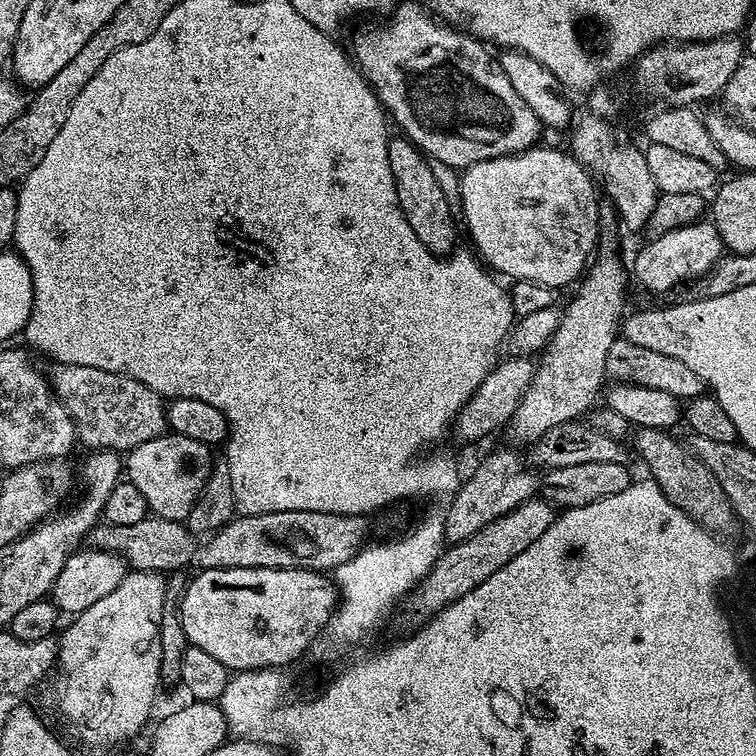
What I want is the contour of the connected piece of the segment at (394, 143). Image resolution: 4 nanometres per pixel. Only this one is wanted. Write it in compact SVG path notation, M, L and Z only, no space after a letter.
M407 138L389 139L388 157L390 158L390 174L396 179L398 190L398 206L402 206L402 214L406 214L406 222L410 222L410 230L418 234L422 246L436 256L449 255L457 247L456 220L452 217L454 205L442 194L438 181L434 179L434 170L429 157L420 151L418 145Z

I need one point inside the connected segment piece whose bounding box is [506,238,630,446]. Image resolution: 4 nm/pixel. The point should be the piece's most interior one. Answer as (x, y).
(572, 369)

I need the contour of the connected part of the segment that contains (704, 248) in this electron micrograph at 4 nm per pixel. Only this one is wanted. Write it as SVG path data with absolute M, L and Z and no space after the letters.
M704 218L697 220L695 224L687 224L678 230L670 230L660 236L651 237L647 242L649 244L644 244L637 250L632 264L630 260L630 272L635 283L637 280L648 292L668 292L671 288L678 287L683 280L697 279L696 281L699 281L707 276L708 271L720 261L720 257L726 252L724 244L720 241L718 230Z

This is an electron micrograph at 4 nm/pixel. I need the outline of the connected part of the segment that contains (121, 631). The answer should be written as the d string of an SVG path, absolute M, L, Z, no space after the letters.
M129 571L122 578L122 582L118 582L118 586L114 586L114 590L110 590L110 594L106 594L106 598L98 598L98 602L94 602L94 606L90 606L84 612L79 613L73 619L76 621L65 630L64 637L62 635L59 637L60 653L56 656L54 677L56 676L56 684L60 687L60 712L72 723L73 730L92 748L116 748L119 744L134 739L147 726L148 719L152 716L152 707L156 704L156 691L162 687L160 678L160 623L164 613L165 591L166 580L161 573Z

